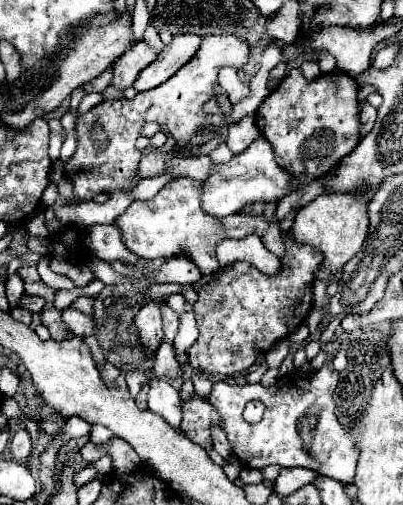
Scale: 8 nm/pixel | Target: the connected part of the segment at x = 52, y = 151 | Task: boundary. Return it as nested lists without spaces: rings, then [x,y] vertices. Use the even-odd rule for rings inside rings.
[[[50,132],[48,154],[51,160],[54,161],[60,157],[60,150],[62,144],[63,144],[63,138],[60,135]]]

